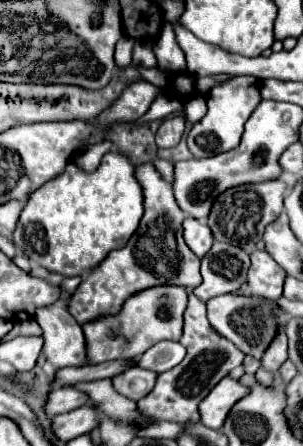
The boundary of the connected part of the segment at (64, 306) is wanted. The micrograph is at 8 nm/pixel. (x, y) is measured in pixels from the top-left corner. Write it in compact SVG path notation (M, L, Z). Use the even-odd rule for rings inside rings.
M63 294L57 302L37 308L35 322L43 330L43 354L59 370L65 366L85 364L83 330L69 312L71 294Z

